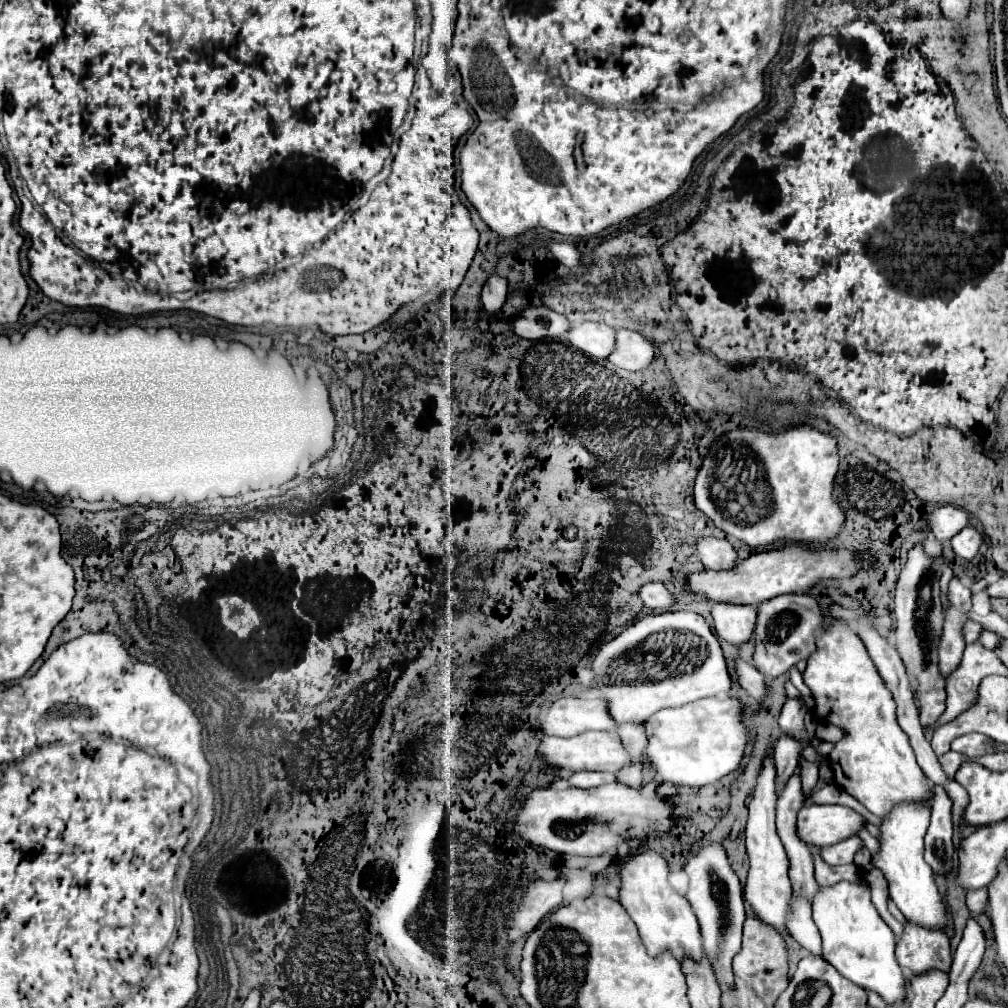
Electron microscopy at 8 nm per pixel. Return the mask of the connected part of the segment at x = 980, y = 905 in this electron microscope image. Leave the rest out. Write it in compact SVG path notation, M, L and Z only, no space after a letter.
M980 888L980 890L972 890L966 894L966 904L968 904L968 910L974 912L974 914L984 914L986 912L986 906L988 906L988 890L986 888Z

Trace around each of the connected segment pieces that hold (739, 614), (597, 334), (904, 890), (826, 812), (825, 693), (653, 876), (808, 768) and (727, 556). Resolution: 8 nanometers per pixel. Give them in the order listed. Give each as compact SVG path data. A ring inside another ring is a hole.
M714 604L712 606L716 636L740 646L750 640L756 622L756 606L736 606L736 604Z
M574 322L564 338L592 358L606 358L614 346L614 330L600 322Z
M896 804L894 812L878 824L878 852L872 854L870 862L882 870L888 880L890 898L896 902L906 920L916 922L926 928L944 928L946 910L944 898L938 894L938 888L932 878L932 868L924 860L924 834L928 828L930 804Z
M804 804L798 812L798 836L808 846L832 846L854 836L864 818L846 806Z
M832 618L828 628L816 638L816 652L810 654L802 678L814 698L814 718L844 730L844 738L828 754L838 786L876 816L888 814L902 800L932 798L932 788L916 764L908 736L896 722L892 694L878 676L862 640L846 620Z
M654 850L640 852L636 856L626 856L618 866L620 876L620 904L634 920L642 944L650 956L656 956L664 950L670 950L676 960L682 960L684 954L700 960L702 956L702 936L698 930L698 920L690 908L686 896L678 894L668 882L668 862L662 854Z
M800 758L800 778L802 778L802 788L806 794L810 794L810 790L814 788L816 780L818 780L818 766L810 760L804 760Z
M698 536L694 544L700 556L700 562L708 564L710 570L726 570L726 568L732 568L736 562L738 554L728 540L718 540L714 536Z

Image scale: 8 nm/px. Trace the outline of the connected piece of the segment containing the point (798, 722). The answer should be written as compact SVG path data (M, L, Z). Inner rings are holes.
M788 698L782 706L782 712L780 712L780 718L778 718L778 724L780 728L786 732L786 734L792 734L794 738L798 740L806 740L808 738L808 732L804 728L804 716L808 712L808 706L804 700L792 700Z

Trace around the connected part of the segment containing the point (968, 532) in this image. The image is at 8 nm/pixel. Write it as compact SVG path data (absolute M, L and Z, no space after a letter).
M964 528L964 532L958 532L958 536L954 536L950 540L952 550L956 556L964 558L964 560L972 560L978 552L978 548L982 546L982 534L976 532L974 528Z

